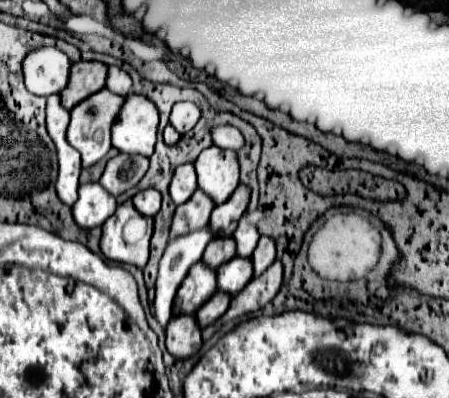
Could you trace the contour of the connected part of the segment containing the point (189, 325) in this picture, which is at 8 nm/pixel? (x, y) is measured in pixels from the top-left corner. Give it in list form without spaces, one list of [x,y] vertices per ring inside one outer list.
[[[171,318],[167,330],[167,350],[173,358],[191,358],[201,348],[201,328],[193,318]]]

